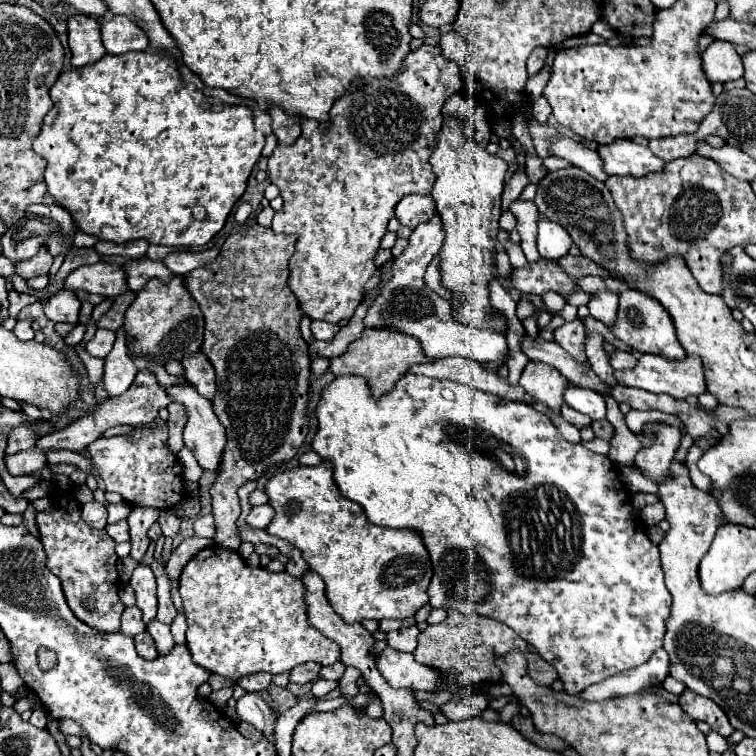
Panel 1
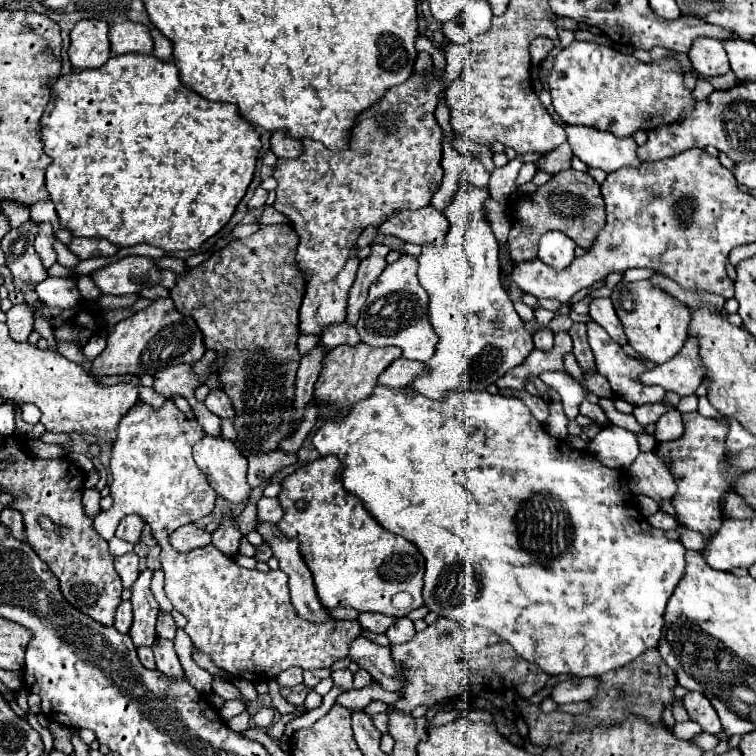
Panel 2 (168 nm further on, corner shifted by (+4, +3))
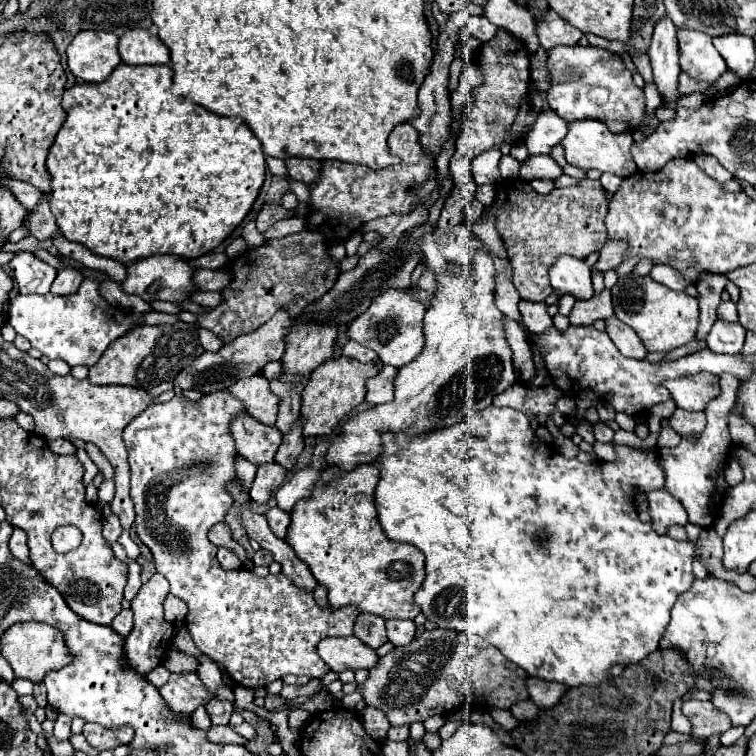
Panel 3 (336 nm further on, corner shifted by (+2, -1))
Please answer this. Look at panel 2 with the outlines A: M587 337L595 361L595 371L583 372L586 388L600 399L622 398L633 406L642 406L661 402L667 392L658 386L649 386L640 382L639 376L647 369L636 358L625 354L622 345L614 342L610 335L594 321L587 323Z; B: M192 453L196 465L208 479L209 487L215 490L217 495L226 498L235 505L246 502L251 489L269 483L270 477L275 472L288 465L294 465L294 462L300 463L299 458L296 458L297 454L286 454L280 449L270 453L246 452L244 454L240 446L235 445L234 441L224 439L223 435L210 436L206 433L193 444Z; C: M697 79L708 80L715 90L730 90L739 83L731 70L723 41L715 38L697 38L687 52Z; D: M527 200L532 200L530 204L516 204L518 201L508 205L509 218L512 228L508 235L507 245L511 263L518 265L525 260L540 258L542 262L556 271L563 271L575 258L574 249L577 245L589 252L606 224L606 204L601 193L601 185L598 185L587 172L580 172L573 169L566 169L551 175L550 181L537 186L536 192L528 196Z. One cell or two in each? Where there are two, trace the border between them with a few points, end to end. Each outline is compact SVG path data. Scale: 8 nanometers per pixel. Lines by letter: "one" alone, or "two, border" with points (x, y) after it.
A: two, border (595, 371), (609, 383), (610, 389), (615, 396)
B: two, border (246, 454), (246, 481), (251, 488)
C: two, border (694, 70), (705, 76), (721, 75), (731, 70)
D: two, border (577, 244), (563, 231), (548, 229), (539, 238), (536, 249), (537, 256)

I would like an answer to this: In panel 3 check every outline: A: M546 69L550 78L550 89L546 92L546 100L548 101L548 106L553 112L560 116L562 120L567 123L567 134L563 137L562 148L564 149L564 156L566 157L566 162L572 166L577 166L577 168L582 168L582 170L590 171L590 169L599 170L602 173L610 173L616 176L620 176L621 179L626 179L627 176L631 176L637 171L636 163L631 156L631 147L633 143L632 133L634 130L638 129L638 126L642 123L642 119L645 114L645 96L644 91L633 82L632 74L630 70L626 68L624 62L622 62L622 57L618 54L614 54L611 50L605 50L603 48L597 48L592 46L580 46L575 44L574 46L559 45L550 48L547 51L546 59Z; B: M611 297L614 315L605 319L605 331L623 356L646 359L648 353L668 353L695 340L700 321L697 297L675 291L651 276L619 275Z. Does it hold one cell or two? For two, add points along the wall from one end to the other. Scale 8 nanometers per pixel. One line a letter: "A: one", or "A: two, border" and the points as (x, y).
A: two, border (567, 123), (587, 118), (598, 119), (614, 133), (622, 131), (629, 131), (631, 133)
B: two, border (614, 315), (631, 327), (648, 352)

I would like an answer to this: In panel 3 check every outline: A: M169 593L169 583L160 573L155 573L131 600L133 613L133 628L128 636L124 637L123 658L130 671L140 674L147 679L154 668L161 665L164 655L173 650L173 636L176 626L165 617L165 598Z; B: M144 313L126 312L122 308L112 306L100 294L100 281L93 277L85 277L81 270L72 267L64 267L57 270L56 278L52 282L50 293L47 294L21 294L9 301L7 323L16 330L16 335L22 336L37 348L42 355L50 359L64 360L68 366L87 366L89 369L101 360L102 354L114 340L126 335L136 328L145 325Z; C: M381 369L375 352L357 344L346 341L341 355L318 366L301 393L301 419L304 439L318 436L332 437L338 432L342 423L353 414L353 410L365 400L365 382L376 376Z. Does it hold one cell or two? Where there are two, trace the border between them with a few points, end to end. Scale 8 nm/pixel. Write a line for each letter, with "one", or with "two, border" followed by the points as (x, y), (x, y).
A: one
B: two, border (84, 276), (79, 286), (68, 295), (50, 293)
C: two, border (341, 355), (360, 361), (379, 365)

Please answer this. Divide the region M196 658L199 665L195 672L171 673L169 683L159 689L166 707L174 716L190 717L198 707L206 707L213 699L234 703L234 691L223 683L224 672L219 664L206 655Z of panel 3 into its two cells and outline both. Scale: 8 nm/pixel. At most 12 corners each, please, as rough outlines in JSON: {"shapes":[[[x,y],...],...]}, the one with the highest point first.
{"shapes":[[[197,655],[195,673],[217,699],[234,703],[234,691],[222,681],[224,672],[206,655]],[[195,672],[171,673],[159,689],[174,716],[217,699]]]}

